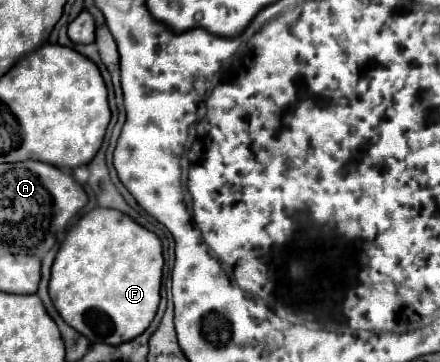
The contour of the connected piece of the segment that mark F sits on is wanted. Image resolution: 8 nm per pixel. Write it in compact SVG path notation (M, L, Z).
M94 207L92 211L84 213L80 221L68 231L66 241L54 257L50 297L62 319L76 331L84 333L92 343L120 345L138 337L152 323L160 301L162 267L162 243L152 231L140 227L122 211Z

